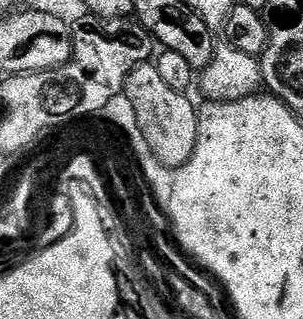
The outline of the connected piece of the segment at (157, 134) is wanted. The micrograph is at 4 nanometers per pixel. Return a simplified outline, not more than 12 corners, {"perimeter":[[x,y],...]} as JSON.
{"perimeter":[[154,63],[125,94],[157,160],[172,171],[193,155],[196,102]]}

